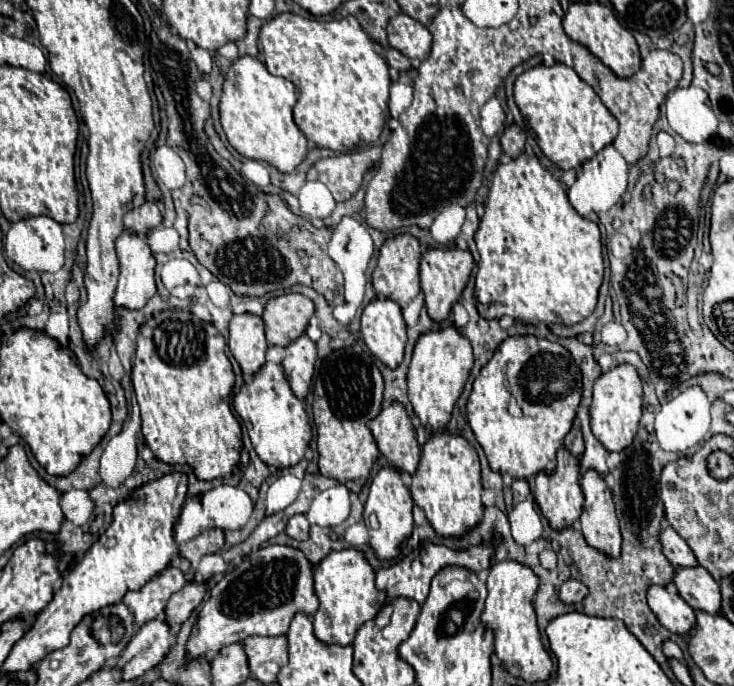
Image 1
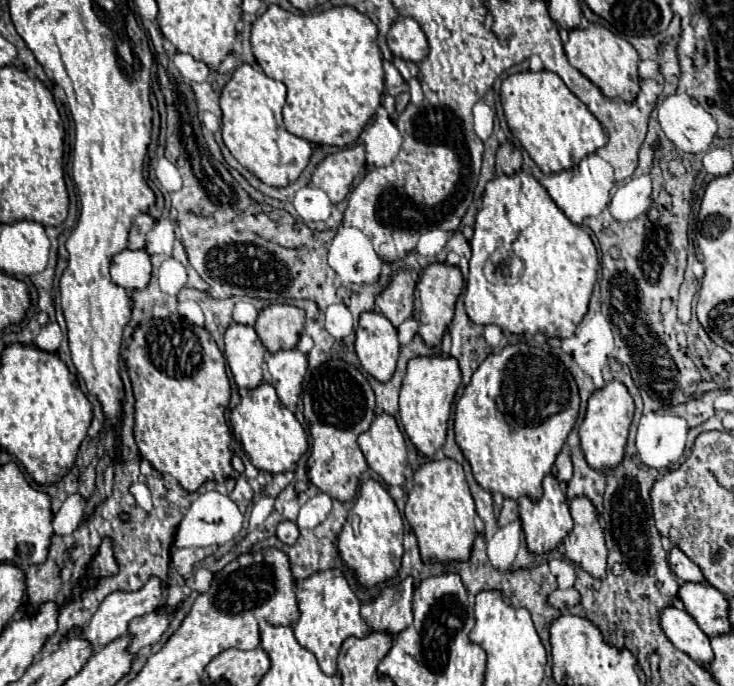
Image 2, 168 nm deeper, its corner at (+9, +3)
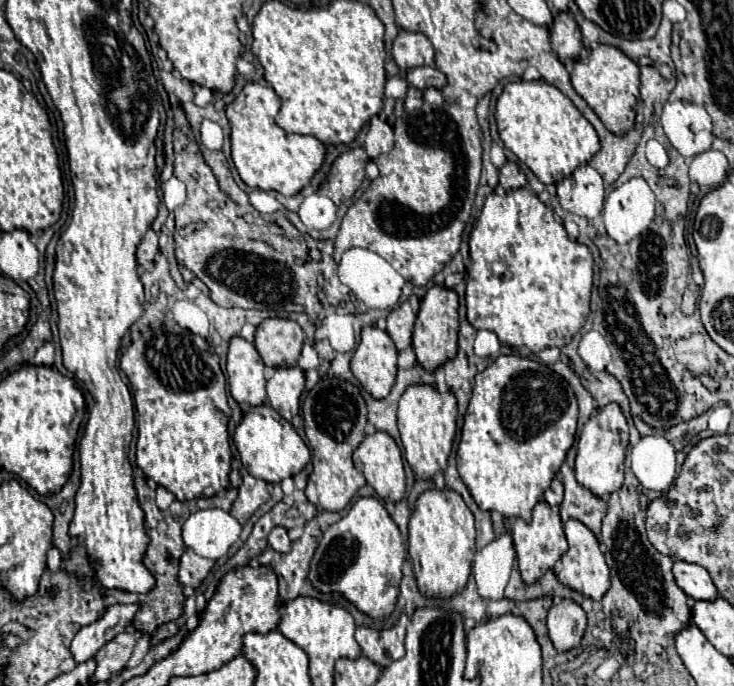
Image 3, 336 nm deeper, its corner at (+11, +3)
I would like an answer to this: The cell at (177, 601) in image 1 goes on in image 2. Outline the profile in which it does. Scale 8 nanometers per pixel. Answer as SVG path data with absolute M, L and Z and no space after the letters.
M155 610L151 614L131 620L129 634L133 638L131 638L131 644L127 646L127 652L137 654L141 648L159 642L161 634L167 630L169 622L171 622L171 614L167 610Z

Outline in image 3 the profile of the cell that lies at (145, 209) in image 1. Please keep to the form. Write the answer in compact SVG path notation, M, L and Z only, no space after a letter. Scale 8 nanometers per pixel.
M149 228L145 232L145 236L141 238L139 246L137 246L137 262L141 266L149 266L153 262L153 256L157 254L159 244L157 244L157 234L153 232L153 228Z

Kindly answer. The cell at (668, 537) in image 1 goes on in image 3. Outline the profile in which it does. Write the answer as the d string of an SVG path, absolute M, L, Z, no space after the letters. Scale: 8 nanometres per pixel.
M675 560L673 576L675 576L677 586L685 594L693 596L695 600L715 600L717 598L717 588L711 584L711 576L705 568L683 562L683 560Z

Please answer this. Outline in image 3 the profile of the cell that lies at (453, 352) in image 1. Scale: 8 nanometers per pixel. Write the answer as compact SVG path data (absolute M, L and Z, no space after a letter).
M413 384L399 400L399 434L405 448L405 458L419 478L433 478L437 470L447 468L447 458L455 438L457 398L451 390L439 392L435 384Z

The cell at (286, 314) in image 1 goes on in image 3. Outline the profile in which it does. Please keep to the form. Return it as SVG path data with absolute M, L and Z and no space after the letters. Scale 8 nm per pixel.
M265 318L255 332L255 346L267 366L293 366L301 354L305 334L295 320Z

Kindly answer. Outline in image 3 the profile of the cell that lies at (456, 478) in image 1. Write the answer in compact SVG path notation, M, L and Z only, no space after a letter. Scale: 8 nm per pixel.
M427 488L425 492L419 494L411 520L409 520L409 556L413 560L413 574L417 578L417 586L421 594L425 596L443 596L449 598L455 592L461 592L465 588L467 578L471 574L471 564L473 564L473 552L475 552L475 520L471 510L467 508L465 500L461 498L459 492L451 488Z

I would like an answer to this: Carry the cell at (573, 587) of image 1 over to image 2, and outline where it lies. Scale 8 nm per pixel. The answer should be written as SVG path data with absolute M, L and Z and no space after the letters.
M569 588L569 590L555 590L549 594L549 604L557 610L567 610L567 608L573 608L577 606L581 600L579 592L575 588Z

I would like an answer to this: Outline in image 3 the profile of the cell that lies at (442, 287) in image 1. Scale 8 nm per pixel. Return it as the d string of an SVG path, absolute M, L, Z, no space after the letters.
M431 286L427 294L421 300L421 308L415 320L415 330L413 330L413 348L417 354L417 362L423 368L437 368L445 360L453 358L457 352L457 330L459 330L459 318L457 318L457 294L451 288L445 286Z

